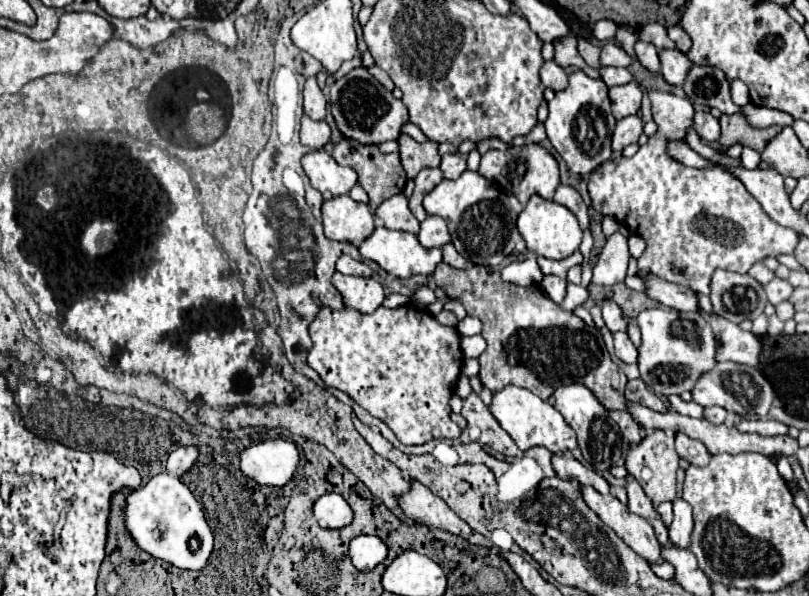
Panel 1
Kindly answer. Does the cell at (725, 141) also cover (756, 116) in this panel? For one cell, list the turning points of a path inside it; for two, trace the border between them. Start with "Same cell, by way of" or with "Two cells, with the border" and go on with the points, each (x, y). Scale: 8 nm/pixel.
Two cells, with the border (740, 113), (744, 116), (744, 119), (746, 119), (750, 127), (755, 127), (758, 129), (767, 129), (768, 127), (779, 125), (783, 128)

